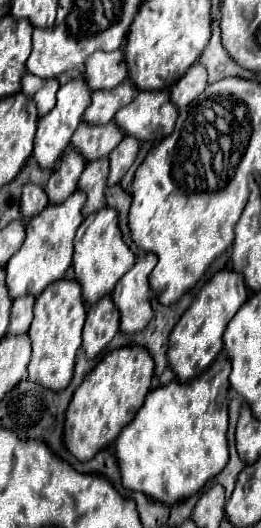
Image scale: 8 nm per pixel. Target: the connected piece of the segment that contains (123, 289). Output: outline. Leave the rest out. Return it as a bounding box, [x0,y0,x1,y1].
[112,254,156,332]

